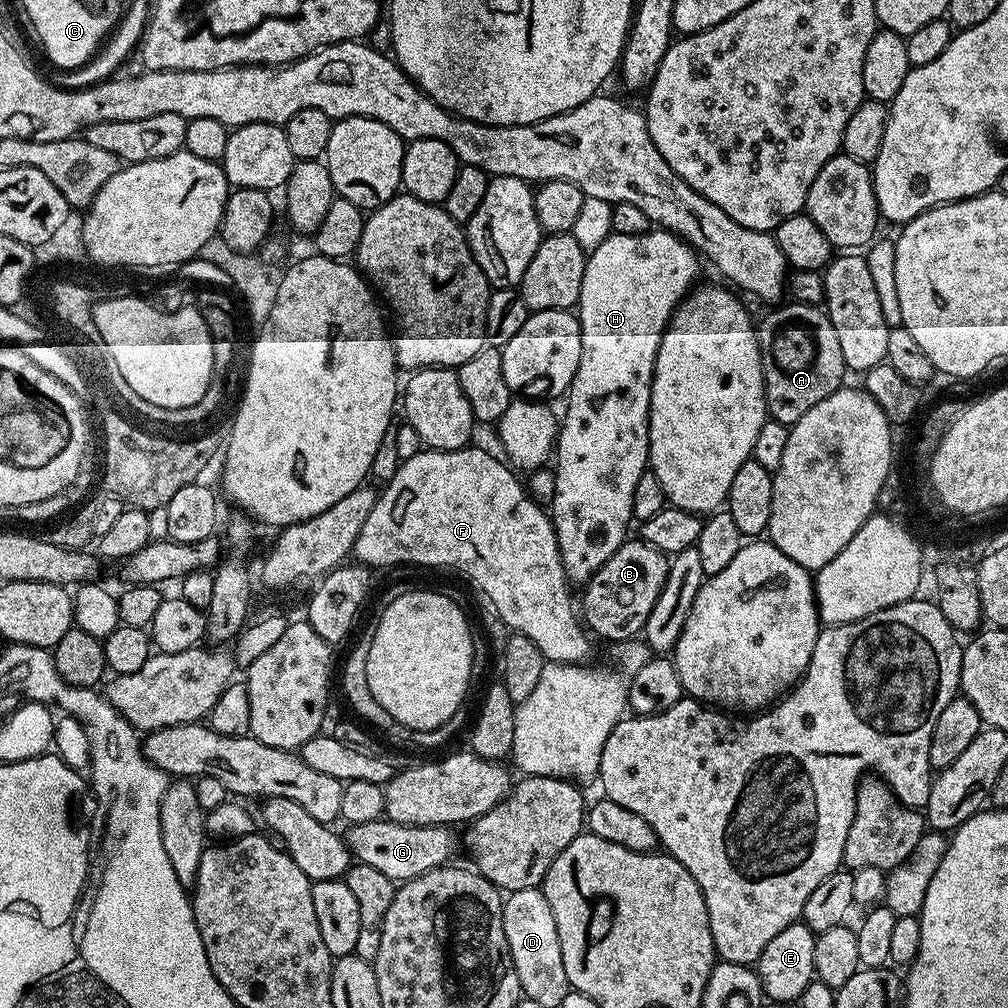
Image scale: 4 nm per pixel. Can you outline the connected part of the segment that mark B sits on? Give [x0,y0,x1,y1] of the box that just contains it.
[583,539,669,642]

